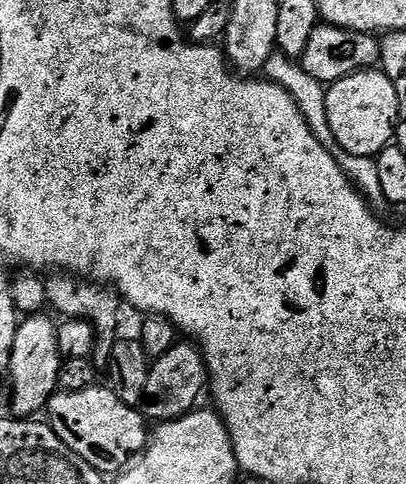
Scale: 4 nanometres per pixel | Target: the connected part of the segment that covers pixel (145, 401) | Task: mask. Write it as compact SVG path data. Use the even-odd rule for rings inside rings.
M187 339L176 340L174 347L165 355L150 362L149 379L145 379L145 391L141 402L141 412L148 422L160 423L177 420L196 408L199 396L209 385L207 364L203 350L198 344Z

